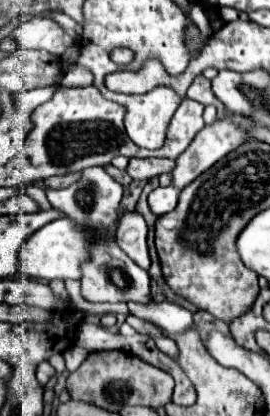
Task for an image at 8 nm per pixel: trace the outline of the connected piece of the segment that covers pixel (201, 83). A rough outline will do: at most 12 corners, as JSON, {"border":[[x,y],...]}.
{"border":[[197,75],[187,97],[203,105],[215,105],[217,117],[227,115],[223,103],[211,91],[211,81]]}

